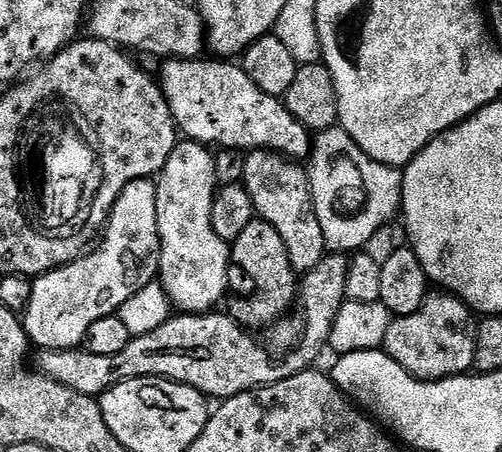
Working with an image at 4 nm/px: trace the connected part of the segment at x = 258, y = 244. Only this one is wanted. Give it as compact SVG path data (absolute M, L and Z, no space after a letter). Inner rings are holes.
M261 219L250 221L232 243L232 261L237 268L239 265L246 272L247 279L254 284L254 290L228 306L231 319L247 330L259 331L265 325L273 326L291 312L290 305L292 309L298 296L300 277L288 259L286 244L284 239L280 239L276 227Z

